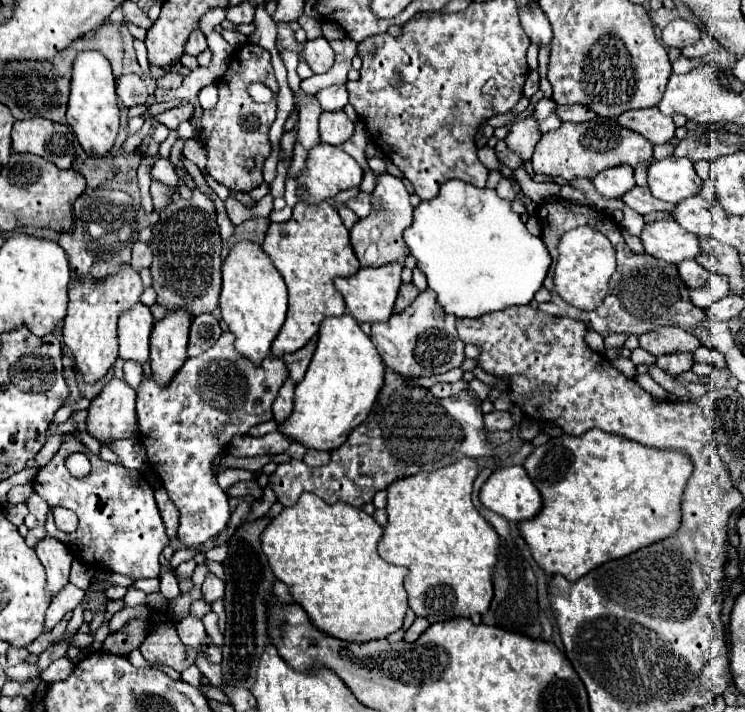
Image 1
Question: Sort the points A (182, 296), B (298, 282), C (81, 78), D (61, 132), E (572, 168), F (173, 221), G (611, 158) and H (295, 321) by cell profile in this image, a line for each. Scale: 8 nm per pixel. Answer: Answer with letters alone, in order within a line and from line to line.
A F
B H
C
D
E G

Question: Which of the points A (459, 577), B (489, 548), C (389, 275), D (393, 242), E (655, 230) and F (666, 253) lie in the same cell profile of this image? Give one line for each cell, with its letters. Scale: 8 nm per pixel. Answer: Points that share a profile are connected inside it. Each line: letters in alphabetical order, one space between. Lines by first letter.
A B
C
D
E F

